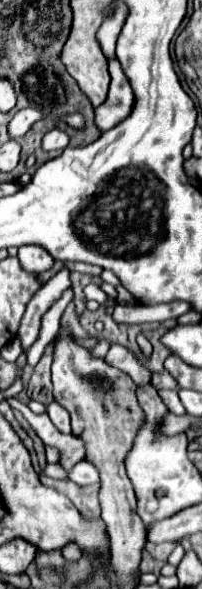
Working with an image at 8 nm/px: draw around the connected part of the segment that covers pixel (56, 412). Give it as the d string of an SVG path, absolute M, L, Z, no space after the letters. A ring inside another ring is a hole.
M49 403L47 405L47 415L51 419L51 423L59 430L61 433L67 434L67 432L72 432L70 416L59 403Z

